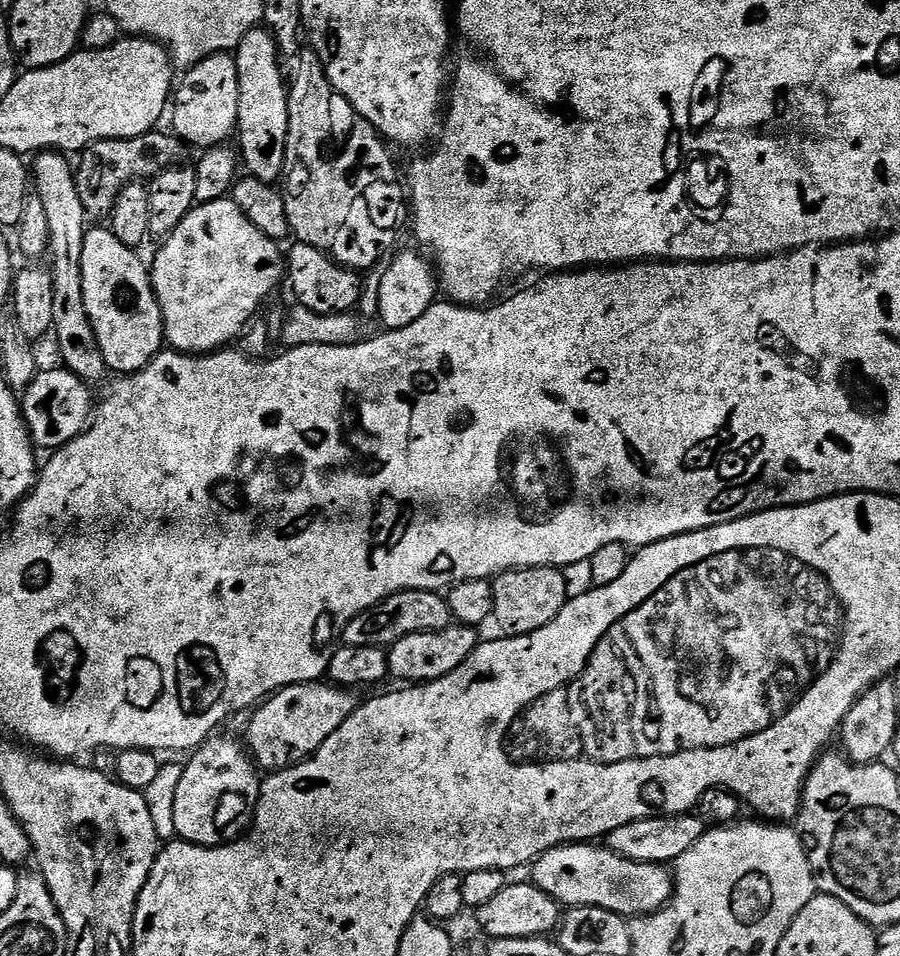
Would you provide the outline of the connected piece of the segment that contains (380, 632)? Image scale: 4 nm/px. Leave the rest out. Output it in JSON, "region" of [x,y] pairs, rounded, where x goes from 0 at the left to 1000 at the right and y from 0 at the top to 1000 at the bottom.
{"region":[[[478,617],[463,619],[440,619],[430,623],[422,632],[398,642],[380,658],[380,669],[386,677],[416,676],[430,679],[438,672],[451,667],[451,663],[486,661],[503,652],[502,639],[497,627],[490,620]]]}

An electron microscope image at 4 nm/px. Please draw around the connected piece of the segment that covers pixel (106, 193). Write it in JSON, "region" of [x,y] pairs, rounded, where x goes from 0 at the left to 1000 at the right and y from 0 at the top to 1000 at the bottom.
{"region":[[[170,136],[162,140],[153,140],[153,144],[143,146],[110,146],[98,152],[88,160],[89,173],[83,173],[84,194],[91,207],[91,215],[99,227],[119,227],[124,221],[131,203],[141,192],[160,190],[187,176],[197,175],[207,158],[203,146],[186,137]]]}

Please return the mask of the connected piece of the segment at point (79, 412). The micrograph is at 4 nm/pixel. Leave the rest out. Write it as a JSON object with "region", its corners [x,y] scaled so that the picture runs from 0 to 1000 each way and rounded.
{"region":[[[70,383],[41,388],[40,394],[24,410],[24,430],[31,442],[31,453],[41,470],[61,471],[79,460],[86,460],[104,434],[104,417],[99,399],[83,393]]]}

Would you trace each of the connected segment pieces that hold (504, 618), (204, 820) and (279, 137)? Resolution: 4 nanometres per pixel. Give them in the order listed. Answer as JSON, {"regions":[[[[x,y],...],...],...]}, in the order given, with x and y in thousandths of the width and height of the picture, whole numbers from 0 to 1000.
{"regions":[[[[576,594],[568,598],[560,598],[547,607],[549,617],[549,653],[557,657],[560,665],[587,665],[593,659],[602,659],[602,655],[611,652],[624,634],[632,627],[629,619],[629,605],[621,594]]],[[[244,769],[232,770],[208,792],[193,836],[196,874],[230,887],[257,883],[279,867],[291,819],[290,809],[274,781],[258,770]]],[[[297,28],[277,31],[261,50],[264,69],[264,128],[262,142],[264,163],[273,175],[274,183],[297,192],[307,192],[316,183],[318,149],[320,147],[320,97],[316,75],[311,72],[313,60],[307,42]]]]}

